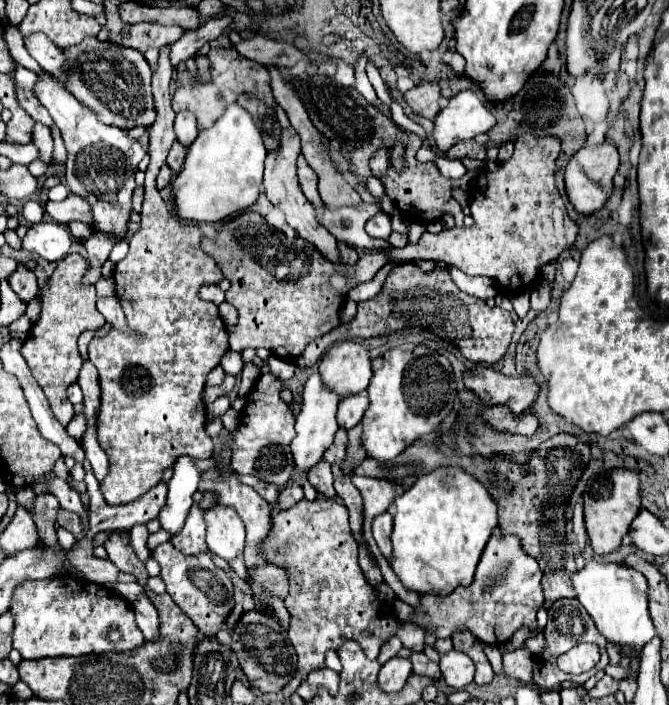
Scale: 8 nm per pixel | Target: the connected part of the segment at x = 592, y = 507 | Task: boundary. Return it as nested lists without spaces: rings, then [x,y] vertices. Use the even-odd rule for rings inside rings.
[[[612,468],[594,476],[584,492],[584,522],[590,546],[596,554],[604,556],[614,552],[626,536],[630,522],[640,510],[640,480],[634,470]]]

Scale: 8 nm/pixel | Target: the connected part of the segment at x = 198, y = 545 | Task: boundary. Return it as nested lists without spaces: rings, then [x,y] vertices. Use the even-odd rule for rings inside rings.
[[[192,506],[186,524],[180,534],[170,538],[172,546],[182,554],[200,554],[206,552],[206,524],[204,524],[204,510]]]

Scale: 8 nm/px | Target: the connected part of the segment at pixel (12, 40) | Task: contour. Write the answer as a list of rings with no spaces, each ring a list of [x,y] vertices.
[[[8,25],[8,27],[5,29],[4,37],[6,39],[10,54],[17,64],[35,72],[36,74],[42,71],[39,64],[26,50],[23,37],[17,27]]]

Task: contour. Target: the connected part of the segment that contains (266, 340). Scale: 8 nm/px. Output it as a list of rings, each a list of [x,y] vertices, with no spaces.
[[[244,212],[228,222],[224,222],[224,226],[220,228],[216,238],[202,238],[202,250],[210,258],[214,258],[214,262],[216,262],[216,266],[220,266],[224,278],[230,280],[230,290],[226,292],[226,302],[230,302],[240,314],[238,326],[228,330],[230,350],[240,352],[248,346],[252,346],[252,348],[262,346],[262,348],[270,350],[274,356],[288,360],[288,362],[294,362],[298,356],[302,356],[302,352],[310,340],[328,334],[330,330],[334,330],[340,324],[338,314],[340,314],[340,306],[344,304],[348,292],[354,286],[358,286],[360,282],[374,278],[374,274],[386,262],[384,254],[378,254],[378,252],[364,254],[356,266],[328,262],[328,258],[324,258],[320,254],[320,250],[316,250],[316,246],[312,246],[310,242],[306,242],[302,238],[288,240],[280,230],[270,226],[256,212]]]

